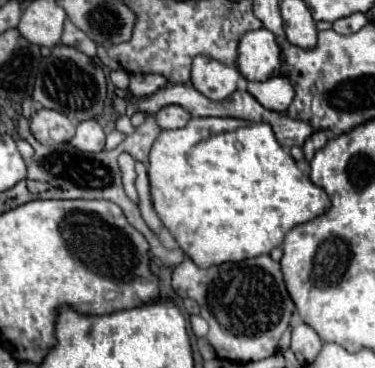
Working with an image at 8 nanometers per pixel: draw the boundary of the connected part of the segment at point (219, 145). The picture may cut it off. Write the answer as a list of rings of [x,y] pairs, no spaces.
[[[191,124],[183,130],[163,130],[149,154],[149,182],[157,216],[179,242],[181,250],[203,268],[269,254],[283,242],[291,228],[331,208],[327,192],[297,168],[293,156],[279,146],[267,124],[247,124],[233,132],[209,134],[209,138],[199,140],[195,140],[195,128]]]

